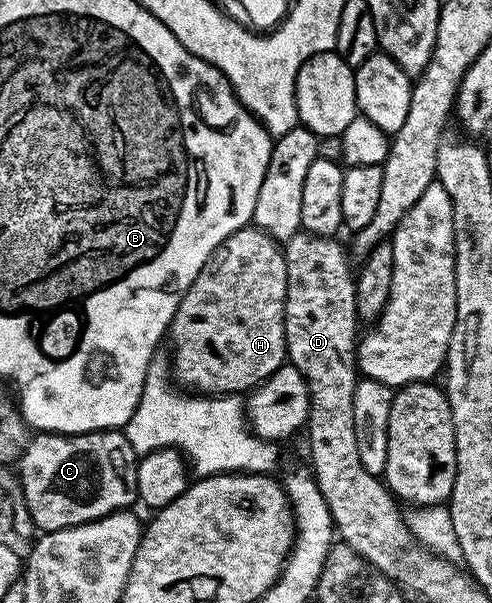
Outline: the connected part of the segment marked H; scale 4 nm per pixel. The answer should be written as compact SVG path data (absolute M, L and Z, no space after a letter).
M253 225L232 233L208 257L170 322L168 343L174 350L172 375L183 388L200 395L249 393L287 362L286 253L278 240Z

